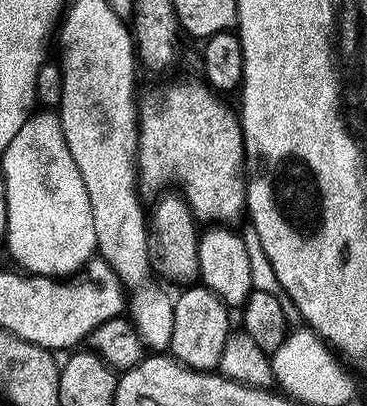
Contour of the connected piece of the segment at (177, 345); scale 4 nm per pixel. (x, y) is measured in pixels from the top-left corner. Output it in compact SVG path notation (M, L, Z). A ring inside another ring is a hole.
M190 285L176 295L172 317L172 341L168 351L173 358L186 367L197 371L218 371L220 353L224 353L224 341L228 341L232 330L231 308L223 303L216 293L201 285Z

